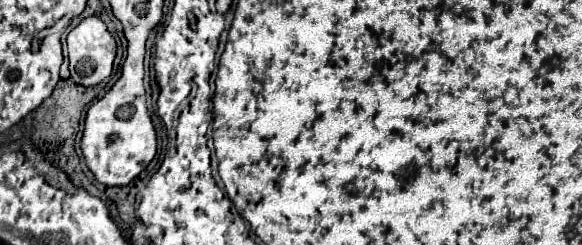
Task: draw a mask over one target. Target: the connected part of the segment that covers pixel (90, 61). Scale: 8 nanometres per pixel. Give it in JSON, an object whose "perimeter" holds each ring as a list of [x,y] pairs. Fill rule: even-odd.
{"perimeter":[[[84,18],[66,38],[68,44],[68,58],[70,58],[70,76],[76,84],[80,86],[96,86],[100,84],[104,78],[110,76],[112,72],[112,64],[116,58],[116,40],[110,36],[110,32],[106,30],[106,24],[96,18]]]}

